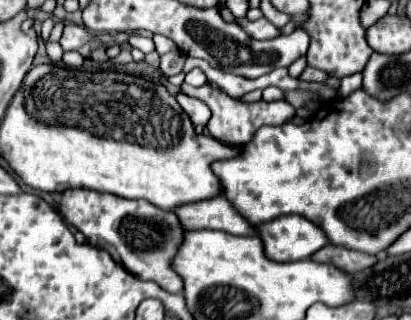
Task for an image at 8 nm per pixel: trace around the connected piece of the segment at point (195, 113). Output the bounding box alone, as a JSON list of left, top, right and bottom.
[177,93,211,127]

